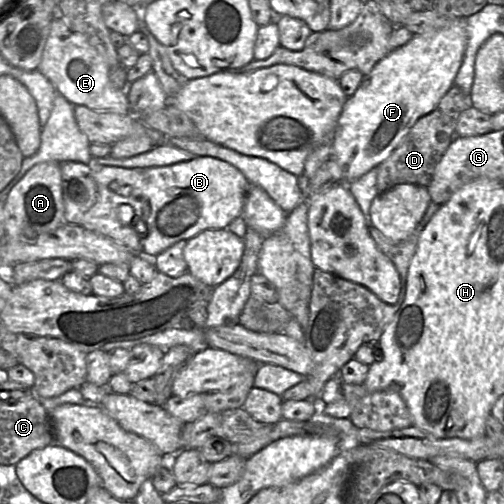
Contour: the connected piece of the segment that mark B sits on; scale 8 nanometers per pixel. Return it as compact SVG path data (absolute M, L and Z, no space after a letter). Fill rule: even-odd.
M210 156L167 166L93 166L97 197L80 225L153 260L173 244L206 229L223 229L242 215L250 182L233 165Z

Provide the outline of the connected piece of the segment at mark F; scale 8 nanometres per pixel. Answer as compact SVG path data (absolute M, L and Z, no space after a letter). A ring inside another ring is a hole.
M454 21L448 28L415 35L364 76L354 94L347 98L331 141L331 158L341 168L347 186L386 160L418 119L437 107L454 85L467 41L466 21Z

